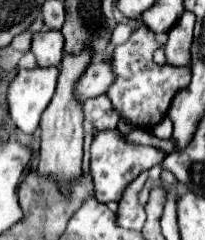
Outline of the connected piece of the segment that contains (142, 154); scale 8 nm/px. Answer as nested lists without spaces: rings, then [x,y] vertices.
[[[118,129],[98,131],[92,141],[92,179],[96,187],[96,199],[100,203],[120,201],[120,195],[130,185],[130,181],[134,181],[142,171],[148,171],[154,165],[160,165],[162,159],[164,157],[156,147],[130,143]]]

